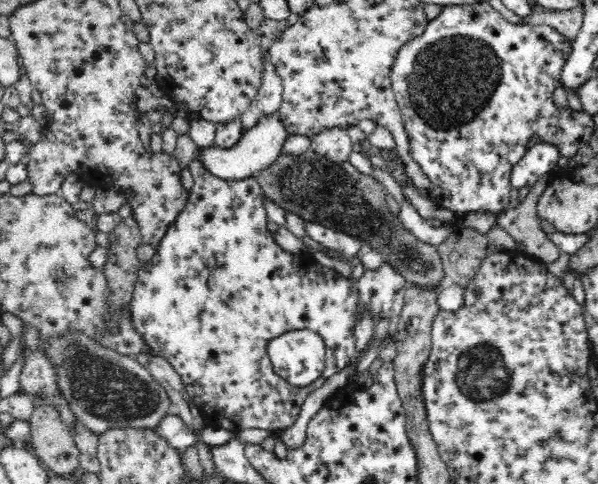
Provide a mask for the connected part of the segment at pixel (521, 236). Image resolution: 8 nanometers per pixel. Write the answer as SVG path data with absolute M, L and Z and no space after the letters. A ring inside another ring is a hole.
M544 174L534 185L531 185L531 189L526 197L519 202L516 207L508 207L502 214L497 216L497 224L507 231L520 246L524 247L523 252L536 259L543 260L545 263L556 261L562 253L560 247L550 239L542 226L540 225L540 219L536 213L536 203L538 203L539 195L546 189L548 181L548 174Z

